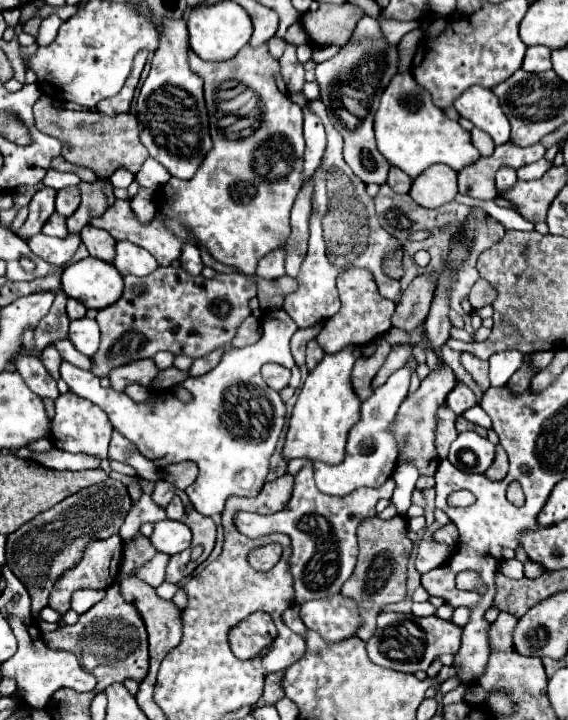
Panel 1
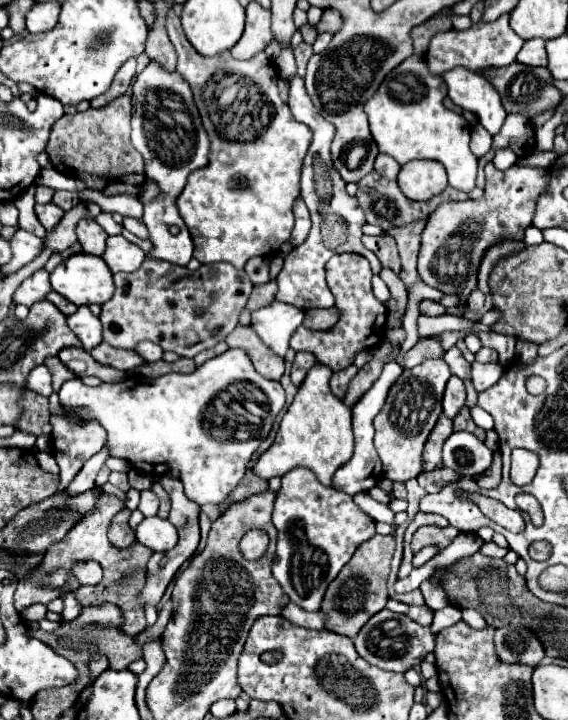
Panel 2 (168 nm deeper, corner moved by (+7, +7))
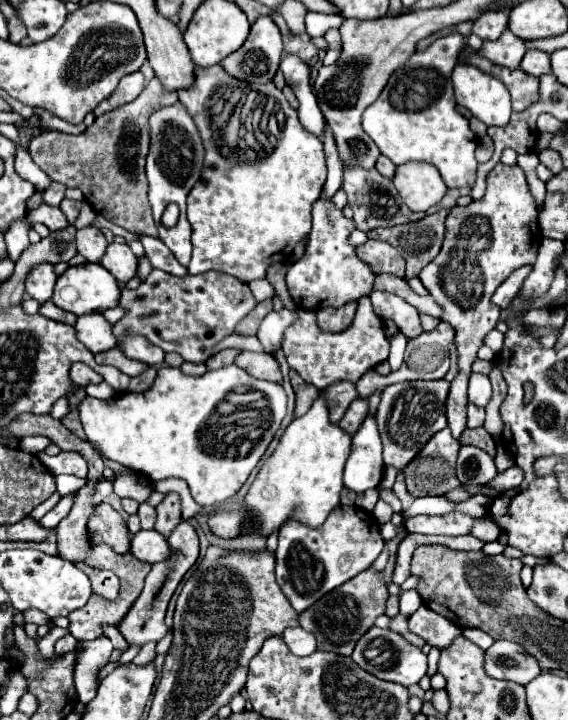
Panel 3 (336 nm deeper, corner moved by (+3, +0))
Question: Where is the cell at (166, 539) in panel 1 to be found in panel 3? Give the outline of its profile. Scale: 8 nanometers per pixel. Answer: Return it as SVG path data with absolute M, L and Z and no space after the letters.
M140 530L130 540L130 552L142 562L156 564L168 558L168 542L156 530Z

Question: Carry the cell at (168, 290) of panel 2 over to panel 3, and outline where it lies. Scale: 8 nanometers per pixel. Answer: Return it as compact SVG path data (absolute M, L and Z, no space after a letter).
M152 270L138 290L122 288L120 304L128 308L128 314L114 324L116 338L130 330L146 336L164 352L178 352L186 362L206 362L216 342L234 332L234 326L256 306L256 300L248 284L230 274L172 276L162 270Z

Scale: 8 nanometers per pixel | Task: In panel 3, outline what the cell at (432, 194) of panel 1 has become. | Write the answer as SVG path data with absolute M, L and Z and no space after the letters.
M408 162L398 166L392 182L404 204L414 212L422 212L438 204L448 190L436 166L424 162Z

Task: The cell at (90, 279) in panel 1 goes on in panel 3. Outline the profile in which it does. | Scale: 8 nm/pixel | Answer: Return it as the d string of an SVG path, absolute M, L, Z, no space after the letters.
M90 262L80 266L70 266L62 276L58 276L52 296L52 302L58 308L64 308L66 312L72 312L76 316L104 312L108 308L118 306L118 300L120 300L120 284L100 264L90 264Z

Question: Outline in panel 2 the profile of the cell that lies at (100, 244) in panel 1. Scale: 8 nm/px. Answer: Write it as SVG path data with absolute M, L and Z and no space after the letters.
M82 219L76 227L76 235L78 235L78 241L86 253L92 253L92 255L104 253L108 235L94 219Z

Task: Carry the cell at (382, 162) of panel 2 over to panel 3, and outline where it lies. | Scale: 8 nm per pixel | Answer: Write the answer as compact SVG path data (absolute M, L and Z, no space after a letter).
M380 156L380 158L376 160L376 170L378 170L382 176L386 176L386 178L394 178L396 166L394 166L386 156Z

